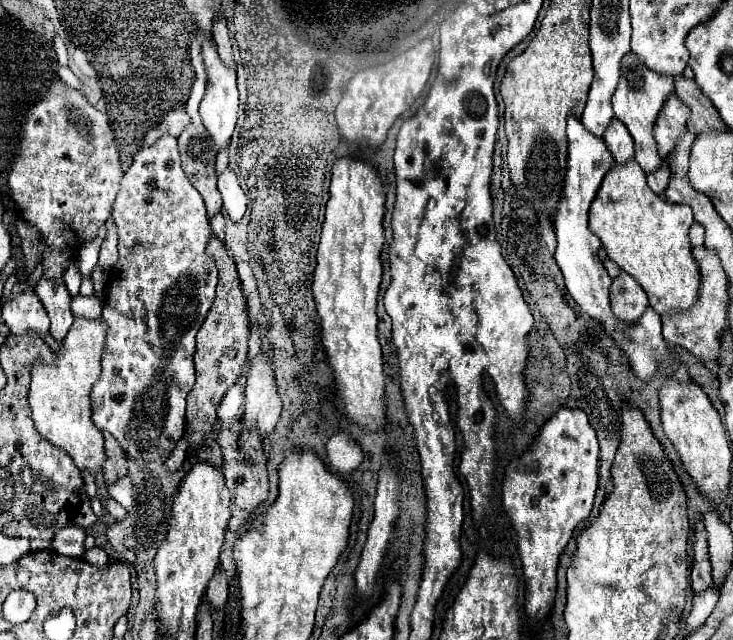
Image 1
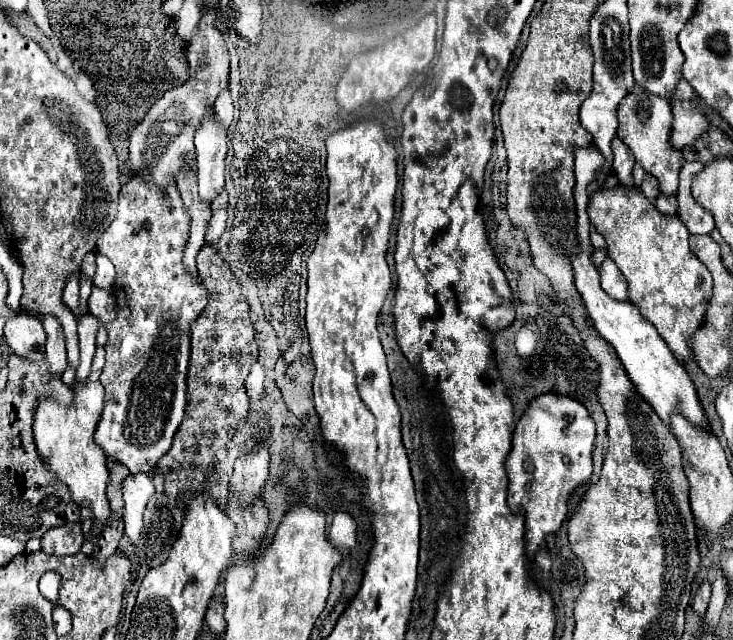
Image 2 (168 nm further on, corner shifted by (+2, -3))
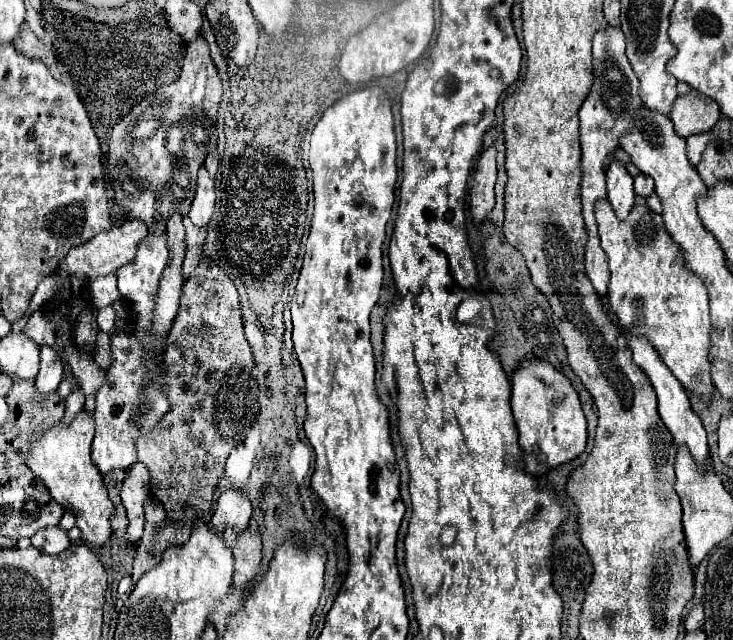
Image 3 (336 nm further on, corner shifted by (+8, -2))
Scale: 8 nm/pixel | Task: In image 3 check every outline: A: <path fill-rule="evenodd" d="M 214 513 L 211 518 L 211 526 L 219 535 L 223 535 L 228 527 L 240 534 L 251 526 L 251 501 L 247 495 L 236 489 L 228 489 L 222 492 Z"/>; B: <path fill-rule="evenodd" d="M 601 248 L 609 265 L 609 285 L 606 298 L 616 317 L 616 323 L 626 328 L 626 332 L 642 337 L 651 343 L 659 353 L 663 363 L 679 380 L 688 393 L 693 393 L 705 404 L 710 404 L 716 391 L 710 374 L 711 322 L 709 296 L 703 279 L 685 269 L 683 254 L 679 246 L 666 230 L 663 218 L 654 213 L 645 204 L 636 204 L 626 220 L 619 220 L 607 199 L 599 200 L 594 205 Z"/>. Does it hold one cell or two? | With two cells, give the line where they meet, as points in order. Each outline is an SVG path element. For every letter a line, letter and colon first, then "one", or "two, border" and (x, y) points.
A: one
B: one

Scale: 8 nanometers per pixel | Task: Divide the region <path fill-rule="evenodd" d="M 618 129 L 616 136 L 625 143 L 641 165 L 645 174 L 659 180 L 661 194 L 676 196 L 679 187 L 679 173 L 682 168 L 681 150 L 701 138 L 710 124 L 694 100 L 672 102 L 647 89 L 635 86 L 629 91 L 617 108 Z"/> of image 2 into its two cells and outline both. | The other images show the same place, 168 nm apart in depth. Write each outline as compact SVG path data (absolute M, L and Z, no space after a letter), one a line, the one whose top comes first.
M635 86L629 91L617 108L618 129L616 136L625 143L634 156L636 164L641 165L645 174L659 180L661 194L676 196L679 187L679 173L682 168L681 150L672 149L669 136L673 121L671 100Z
M693 99L671 101L671 108L673 121L669 143L672 149L682 150L710 129L706 116Z

